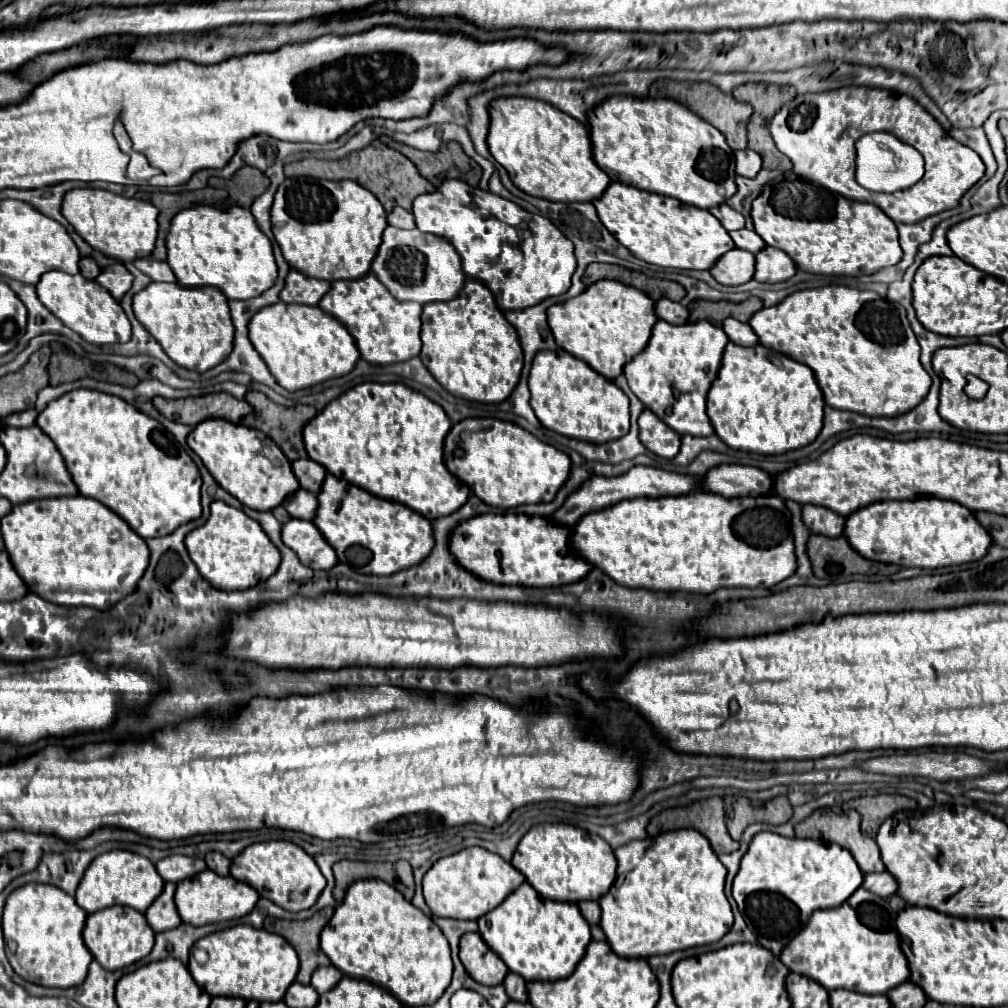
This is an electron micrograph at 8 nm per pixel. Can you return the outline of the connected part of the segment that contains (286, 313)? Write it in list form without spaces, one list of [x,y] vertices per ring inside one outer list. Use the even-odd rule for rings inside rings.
[[[272,304],[256,312],[248,324],[250,342],[270,368],[278,384],[290,392],[352,372],[360,354],[350,332],[318,306]]]

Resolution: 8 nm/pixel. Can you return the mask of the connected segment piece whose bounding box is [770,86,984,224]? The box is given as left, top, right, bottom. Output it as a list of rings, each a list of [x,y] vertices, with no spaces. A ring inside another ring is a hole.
[[[844,86],[844,88],[822,92],[822,94],[796,94],[794,100],[786,102],[774,114],[774,118],[770,122],[770,134],[772,134],[778,150],[792,160],[796,174],[800,174],[802,178],[817,186],[828,188],[831,192],[838,192],[850,200],[876,204],[896,224],[914,224],[926,216],[954,208],[958,204],[958,200],[962,198],[962,194],[984,176],[984,162],[980,160],[980,156],[974,150],[960,144],[946,130],[942,130],[942,126],[938,126],[938,122],[934,118],[930,118],[930,114],[926,114],[926,110],[922,110],[922,106],[918,106],[918,102],[914,102],[914,98],[910,98],[906,94],[894,96],[894,92],[884,90],[884,88]],[[866,130],[868,132],[886,130],[886,132],[894,134],[896,138],[900,138],[902,142],[914,146],[926,160],[926,174],[922,176],[922,180],[916,182],[914,186],[910,186],[902,192],[894,192],[894,194],[880,194],[880,192],[870,192],[870,190],[862,188],[854,176],[854,170],[856,170],[854,144],[862,134],[866,134]]]

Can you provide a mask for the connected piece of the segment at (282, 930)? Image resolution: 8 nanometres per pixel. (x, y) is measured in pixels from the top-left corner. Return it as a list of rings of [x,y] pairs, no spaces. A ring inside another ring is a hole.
[[[316,912],[308,920],[278,920],[276,932],[284,936],[300,956],[300,970],[296,982],[310,984],[312,972],[320,966],[328,966],[330,958],[320,948],[320,932],[326,926],[328,918]]]

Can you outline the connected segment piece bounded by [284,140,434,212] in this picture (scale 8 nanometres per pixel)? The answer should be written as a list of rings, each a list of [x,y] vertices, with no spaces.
[[[374,140],[370,146],[352,152],[344,160],[316,160],[306,158],[300,162],[292,162],[284,166],[286,176],[312,176],[312,178],[328,178],[328,180],[354,180],[360,186],[374,192],[374,196],[384,204],[384,210],[390,212],[394,206],[402,206],[412,210],[412,200],[422,192],[432,192],[434,186],[420,176],[416,166],[400,152],[388,148],[380,140]]]

